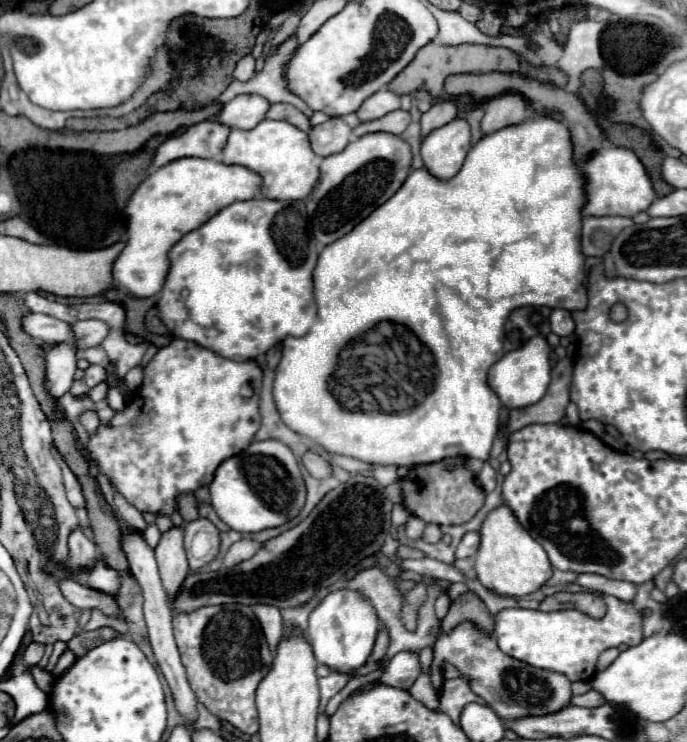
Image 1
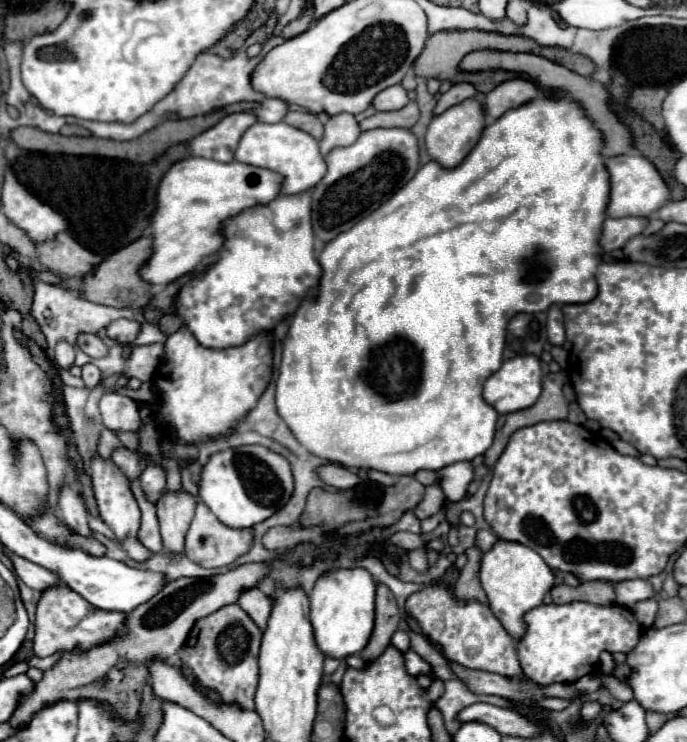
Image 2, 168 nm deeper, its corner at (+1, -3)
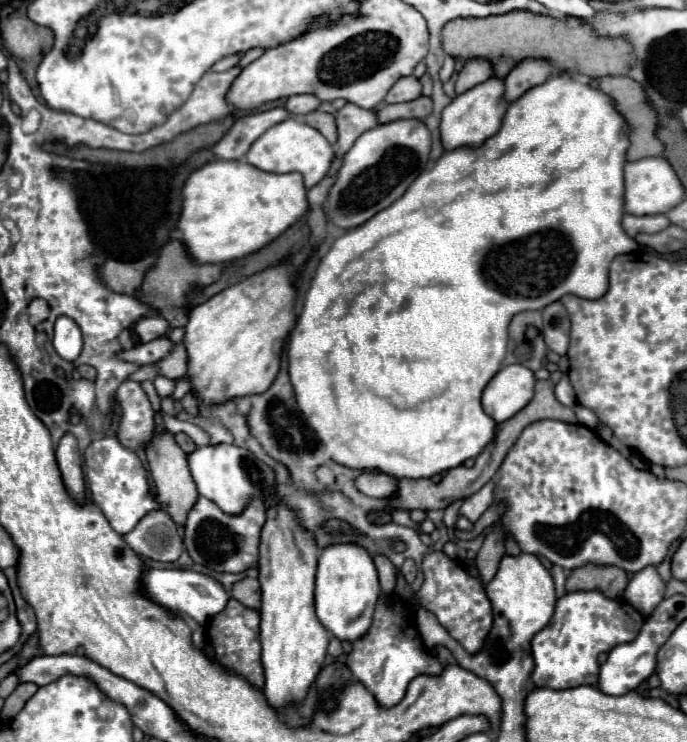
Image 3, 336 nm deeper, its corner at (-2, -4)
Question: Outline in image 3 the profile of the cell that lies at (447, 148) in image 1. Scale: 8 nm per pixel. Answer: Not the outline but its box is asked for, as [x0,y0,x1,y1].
[441,77,507,151]

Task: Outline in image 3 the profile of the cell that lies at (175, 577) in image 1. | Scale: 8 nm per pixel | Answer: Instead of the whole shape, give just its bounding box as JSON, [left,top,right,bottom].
[145,431,199,525]

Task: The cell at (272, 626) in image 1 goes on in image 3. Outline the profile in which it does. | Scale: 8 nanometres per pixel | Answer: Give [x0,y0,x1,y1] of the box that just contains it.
[231,577,261,609]

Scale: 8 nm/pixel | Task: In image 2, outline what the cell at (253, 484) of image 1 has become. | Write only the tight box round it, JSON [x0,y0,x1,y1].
[200,446,294,530]

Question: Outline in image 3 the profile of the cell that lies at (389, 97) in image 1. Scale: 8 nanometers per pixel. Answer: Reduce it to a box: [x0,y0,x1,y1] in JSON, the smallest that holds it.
[385,75,421,103]

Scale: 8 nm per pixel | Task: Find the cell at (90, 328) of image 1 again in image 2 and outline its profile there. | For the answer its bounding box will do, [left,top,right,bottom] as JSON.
[104,320,140,344]

